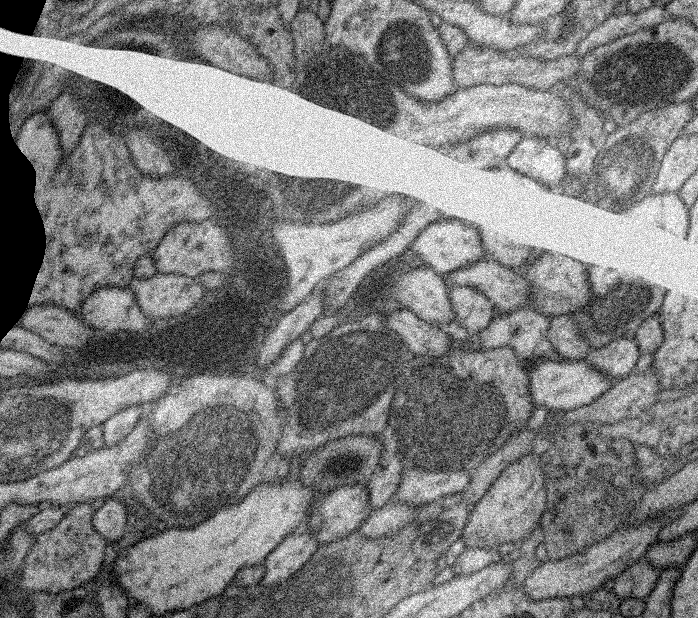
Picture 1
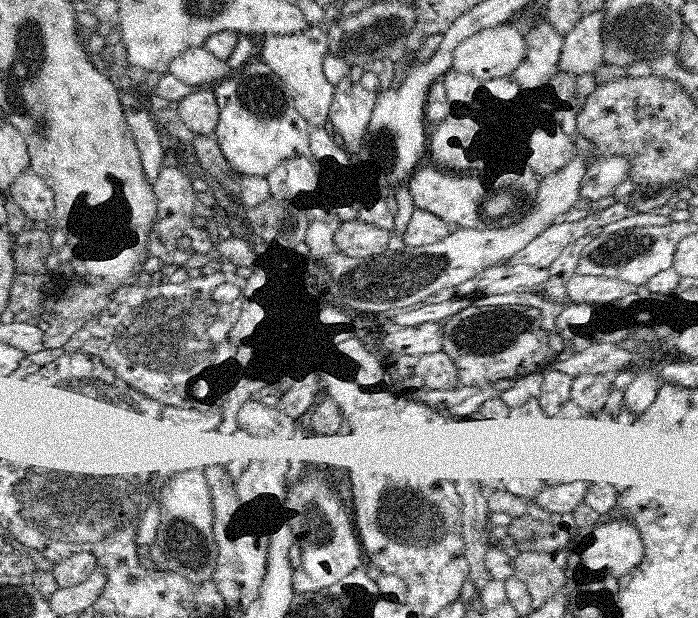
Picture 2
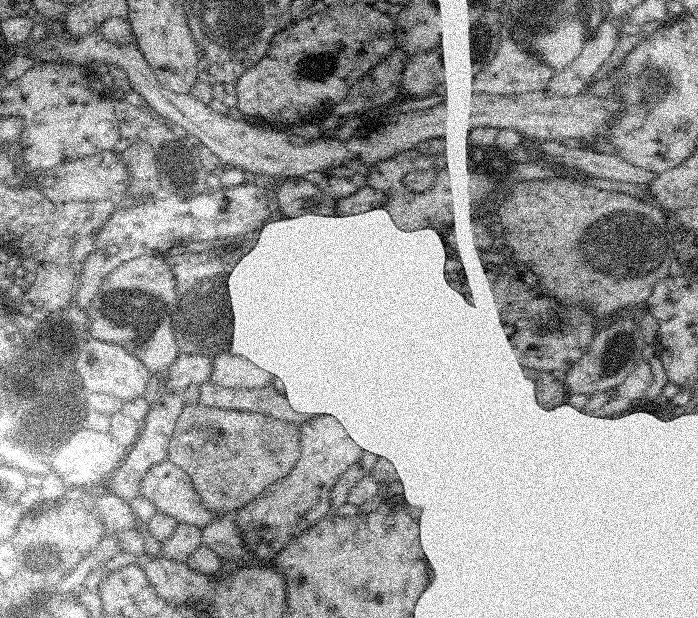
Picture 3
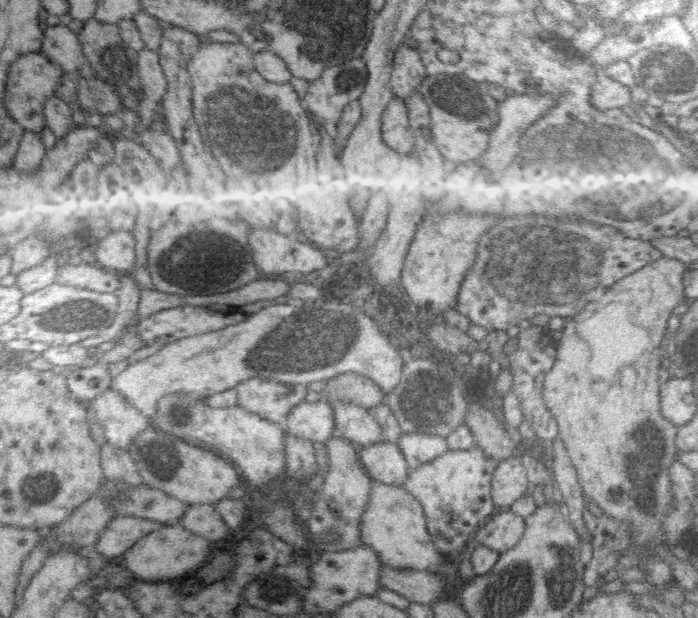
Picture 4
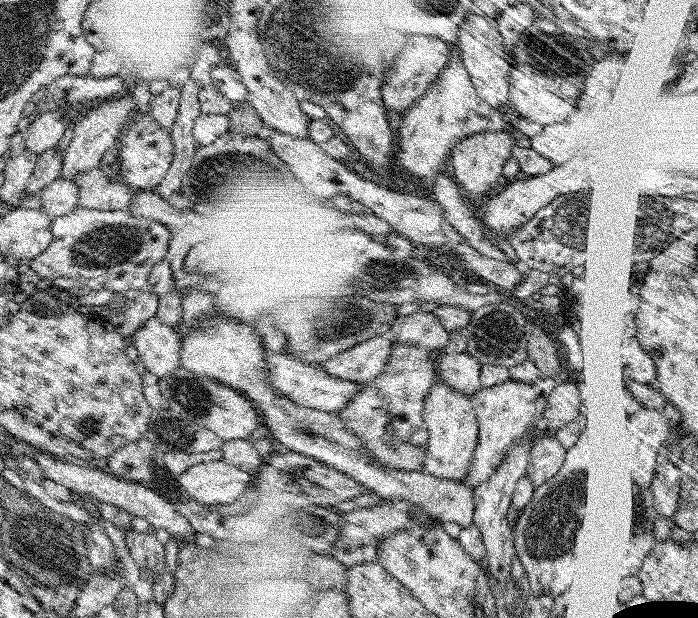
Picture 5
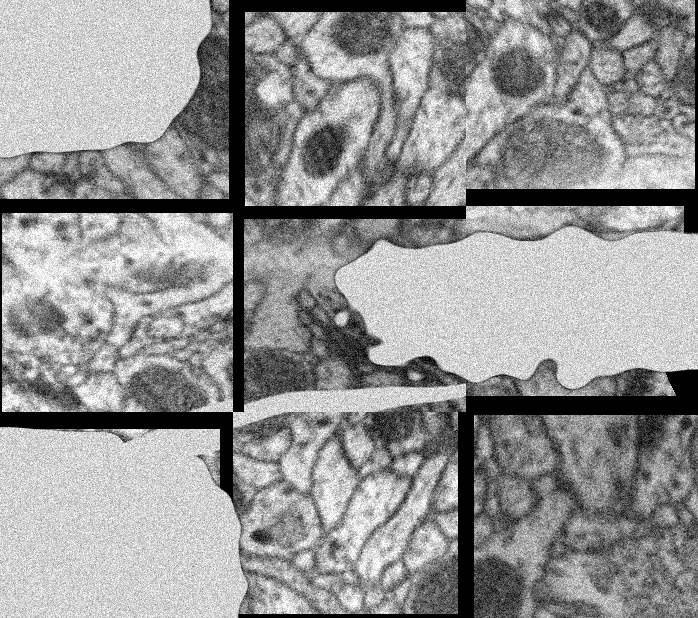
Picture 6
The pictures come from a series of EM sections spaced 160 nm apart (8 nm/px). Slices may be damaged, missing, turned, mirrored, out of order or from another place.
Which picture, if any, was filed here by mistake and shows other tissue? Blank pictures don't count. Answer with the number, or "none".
1

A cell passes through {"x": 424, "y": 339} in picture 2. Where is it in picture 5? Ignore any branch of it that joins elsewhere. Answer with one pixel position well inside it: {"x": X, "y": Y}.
{"x": 423, "y": 221}

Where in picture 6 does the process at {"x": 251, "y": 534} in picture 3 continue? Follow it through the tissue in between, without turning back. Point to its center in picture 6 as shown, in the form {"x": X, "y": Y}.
{"x": 374, "y": 501}

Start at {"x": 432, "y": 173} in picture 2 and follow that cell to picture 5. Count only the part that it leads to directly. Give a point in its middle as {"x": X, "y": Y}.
{"x": 300, "y": 382}

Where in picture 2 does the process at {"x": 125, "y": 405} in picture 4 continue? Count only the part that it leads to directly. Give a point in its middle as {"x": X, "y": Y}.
{"x": 549, "y": 151}

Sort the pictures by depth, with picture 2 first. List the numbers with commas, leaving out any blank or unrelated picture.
2, 4, 5, 6, 3

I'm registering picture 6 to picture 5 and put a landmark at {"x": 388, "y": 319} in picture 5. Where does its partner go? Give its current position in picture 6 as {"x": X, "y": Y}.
{"x": 308, "y": 384}

